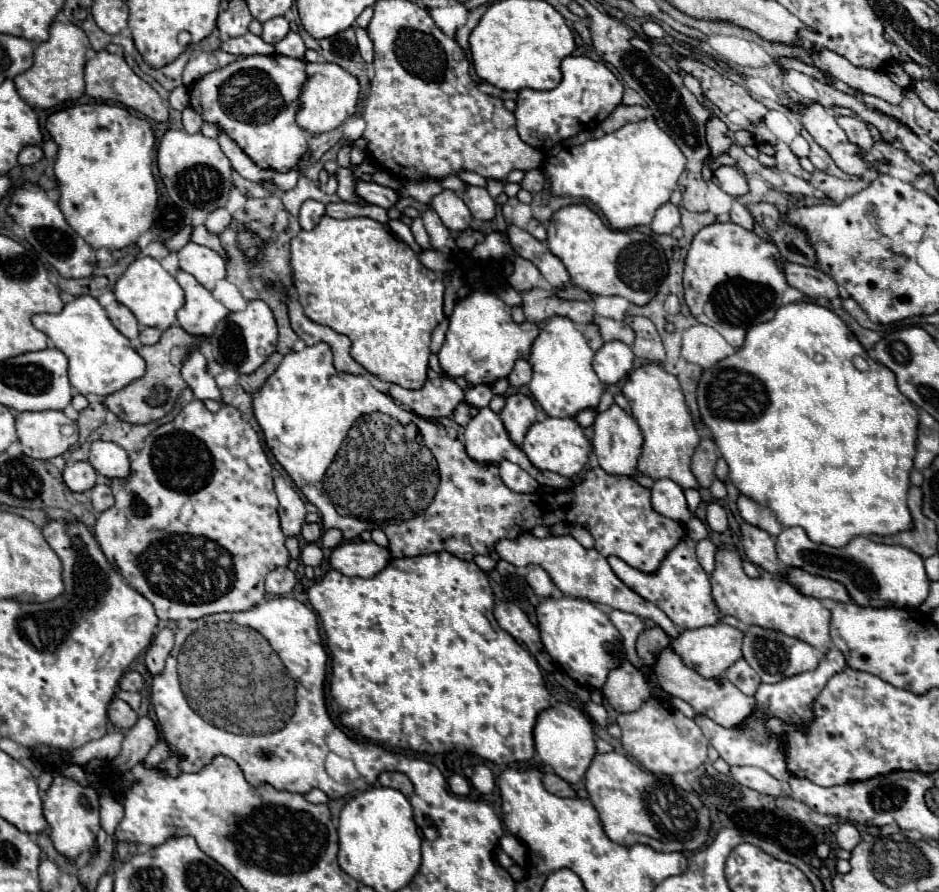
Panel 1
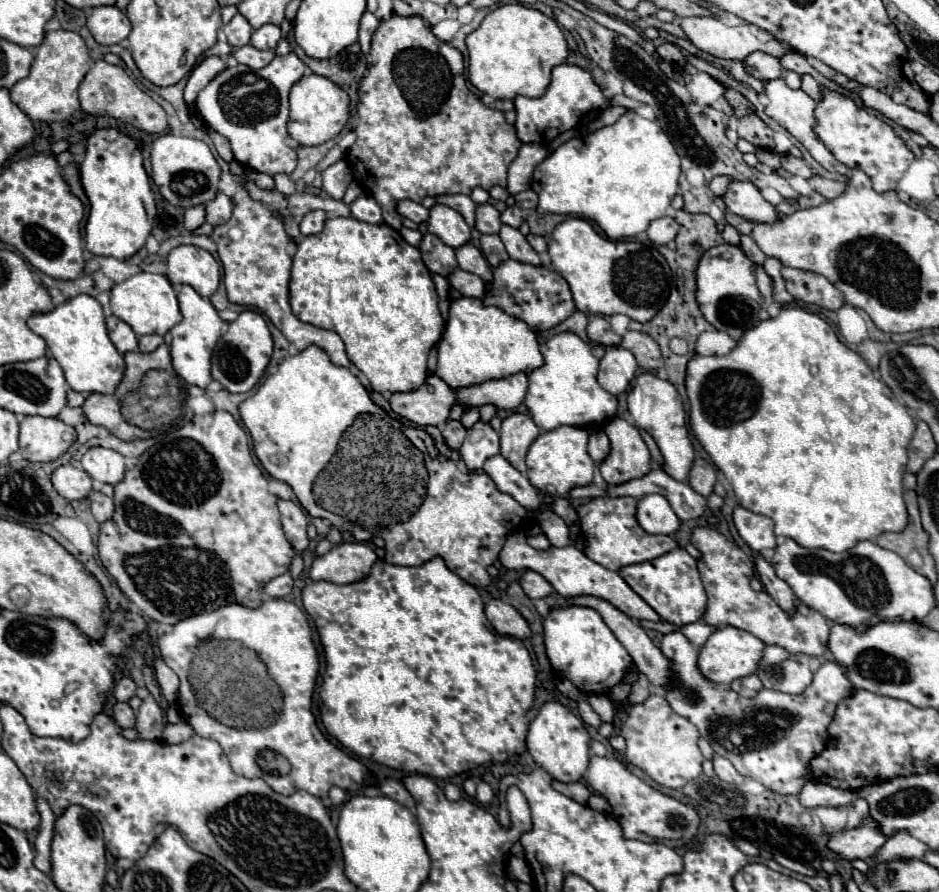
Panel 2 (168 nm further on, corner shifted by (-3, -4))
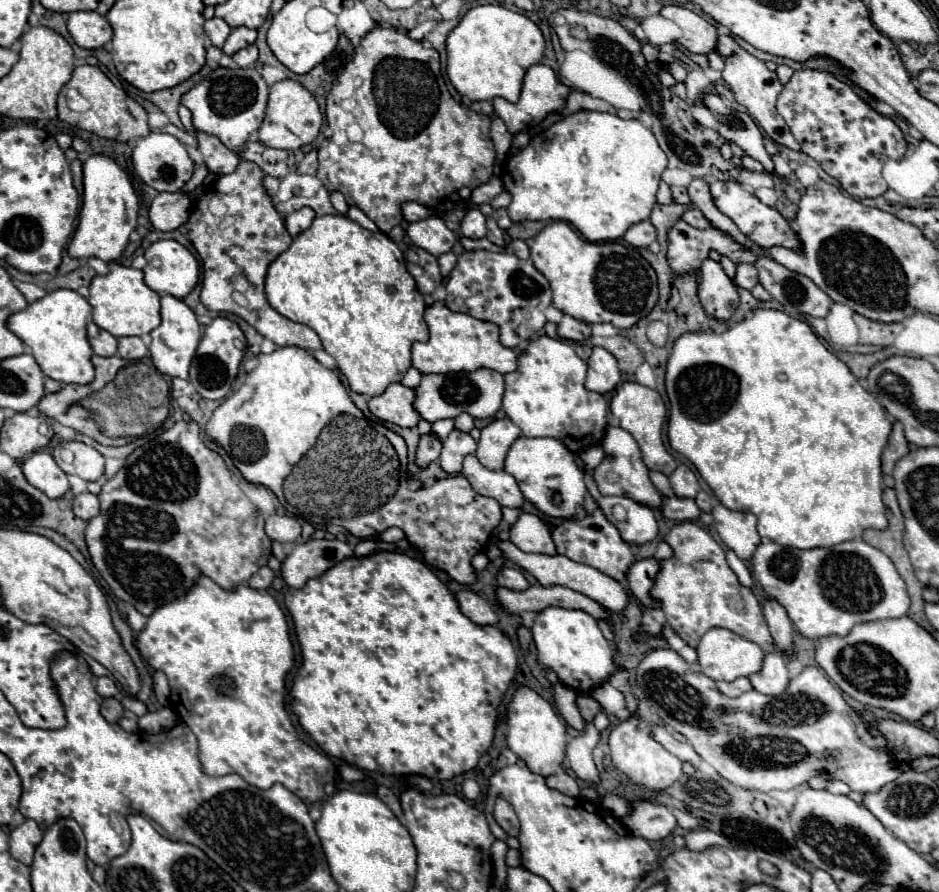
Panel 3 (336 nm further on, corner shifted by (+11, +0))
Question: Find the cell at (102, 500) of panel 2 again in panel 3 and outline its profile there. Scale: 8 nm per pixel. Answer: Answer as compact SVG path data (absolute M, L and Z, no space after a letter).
M82 492L78 496L74 496L72 500L72 506L74 506L74 514L82 520L92 520L94 516L98 516L100 512L100 504L98 504L98 498L90 492Z

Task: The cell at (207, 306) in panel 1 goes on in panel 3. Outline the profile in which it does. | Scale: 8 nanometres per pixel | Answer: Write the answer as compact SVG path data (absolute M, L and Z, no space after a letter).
M164 296L160 316L162 316L160 326L150 332L150 336L152 336L152 344L148 346L150 358L162 374L188 378L188 368L190 368L190 362L194 358L194 352L196 352L200 336L202 336L202 332L200 332L202 328L196 320L196 314L182 300L174 298L174 296Z

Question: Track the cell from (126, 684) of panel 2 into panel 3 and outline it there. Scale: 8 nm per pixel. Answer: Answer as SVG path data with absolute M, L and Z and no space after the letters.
M98 678L96 680L96 692L100 694L100 696L104 696L104 698L108 698L108 696L118 696L118 686L114 684L114 680L112 678Z

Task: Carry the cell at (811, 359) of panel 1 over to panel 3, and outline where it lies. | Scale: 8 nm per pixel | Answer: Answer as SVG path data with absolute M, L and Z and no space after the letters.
M754 310L752 318L744 318L742 322L730 326L726 332L716 334L712 330L706 332L686 332L674 342L672 354L668 358L666 368L666 394L670 400L670 418L668 418L668 442L670 448L684 454L700 472L704 482L712 488L714 496L728 510L752 512L758 518L758 534L774 540L776 544L810 550L842 544L844 540L858 538L866 528L884 530L888 526L886 506L882 504L882 470L880 456L884 444L890 436L892 424L886 420L884 408L874 400L870 392L866 392L856 376L848 370L848 366L838 360L826 346L814 336L808 324L790 318L780 310Z

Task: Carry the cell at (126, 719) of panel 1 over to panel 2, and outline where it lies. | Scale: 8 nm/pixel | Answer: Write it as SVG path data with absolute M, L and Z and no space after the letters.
M116 702L114 708L112 708L112 712L114 712L114 720L116 720L122 728L134 728L134 724L136 724L136 714L134 714L134 710L132 710L128 704Z

